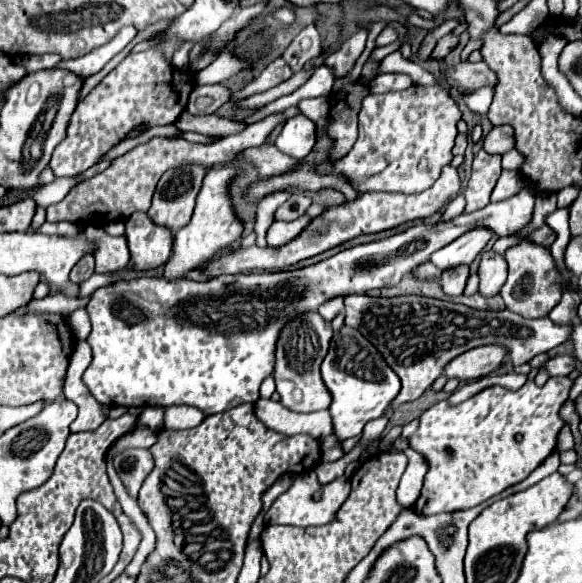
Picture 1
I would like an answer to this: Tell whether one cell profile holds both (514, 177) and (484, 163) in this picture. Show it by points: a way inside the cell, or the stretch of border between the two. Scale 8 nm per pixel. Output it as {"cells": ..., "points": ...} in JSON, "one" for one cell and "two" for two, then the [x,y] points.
{"cells":"two","points":[[490,202],[491,193],[493,191],[493,188],[495,187],[495,184],[497,183],[497,180],[499,179],[499,176],[501,175],[502,170]]}

